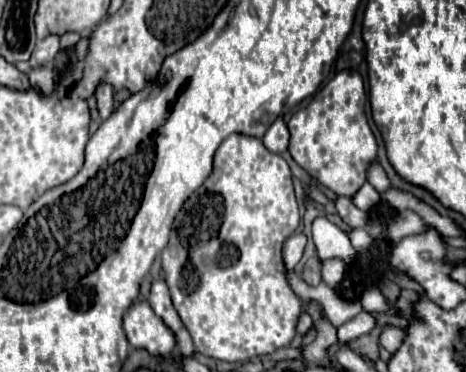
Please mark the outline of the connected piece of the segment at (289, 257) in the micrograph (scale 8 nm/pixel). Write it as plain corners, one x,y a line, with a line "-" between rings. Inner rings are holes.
297,232
289,237
283,245
282,259
287,270
293,270
300,262
307,238
302,232

